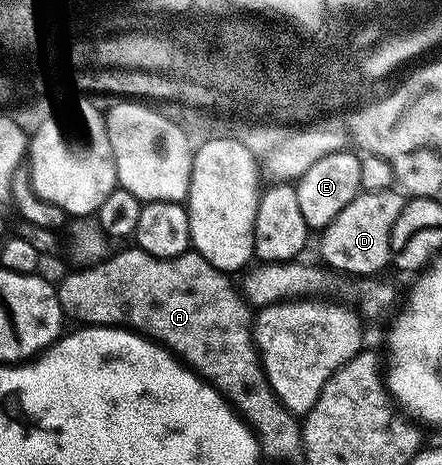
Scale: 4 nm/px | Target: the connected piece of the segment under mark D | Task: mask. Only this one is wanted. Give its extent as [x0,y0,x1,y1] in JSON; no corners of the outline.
[321,188,407,276]

